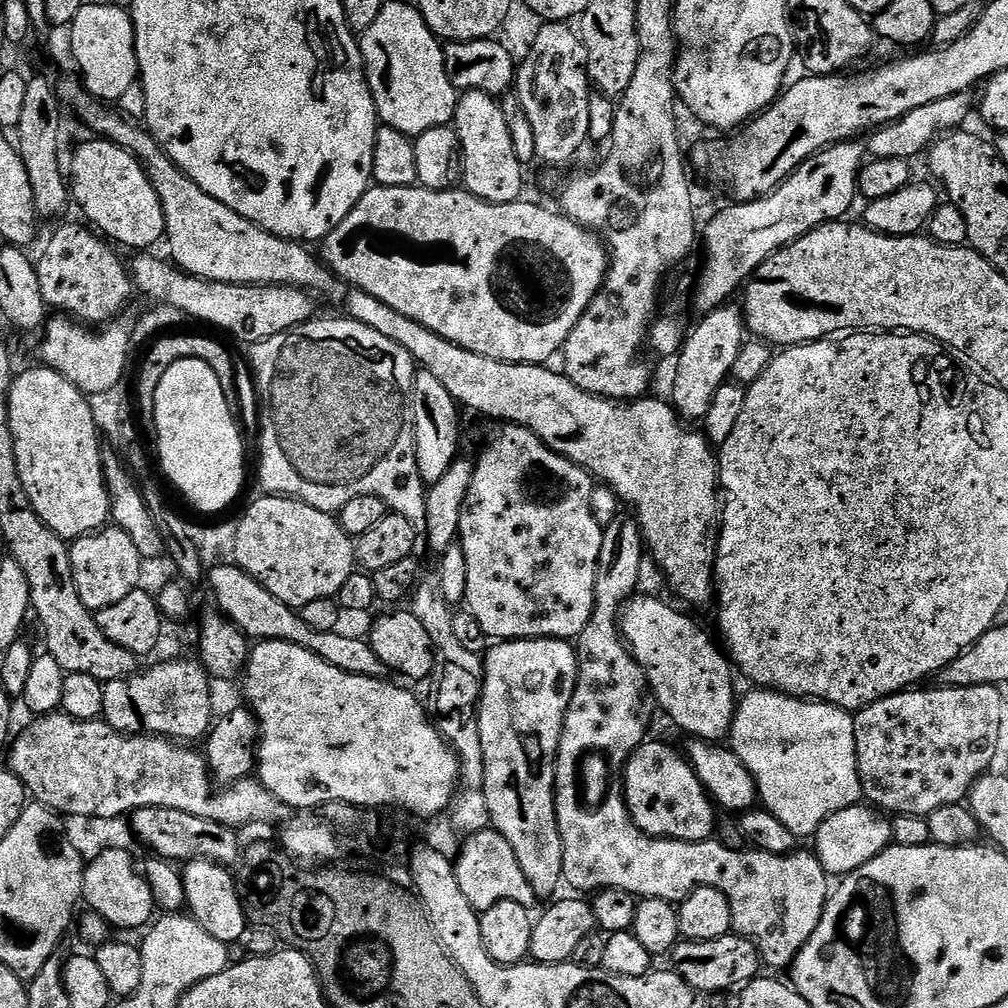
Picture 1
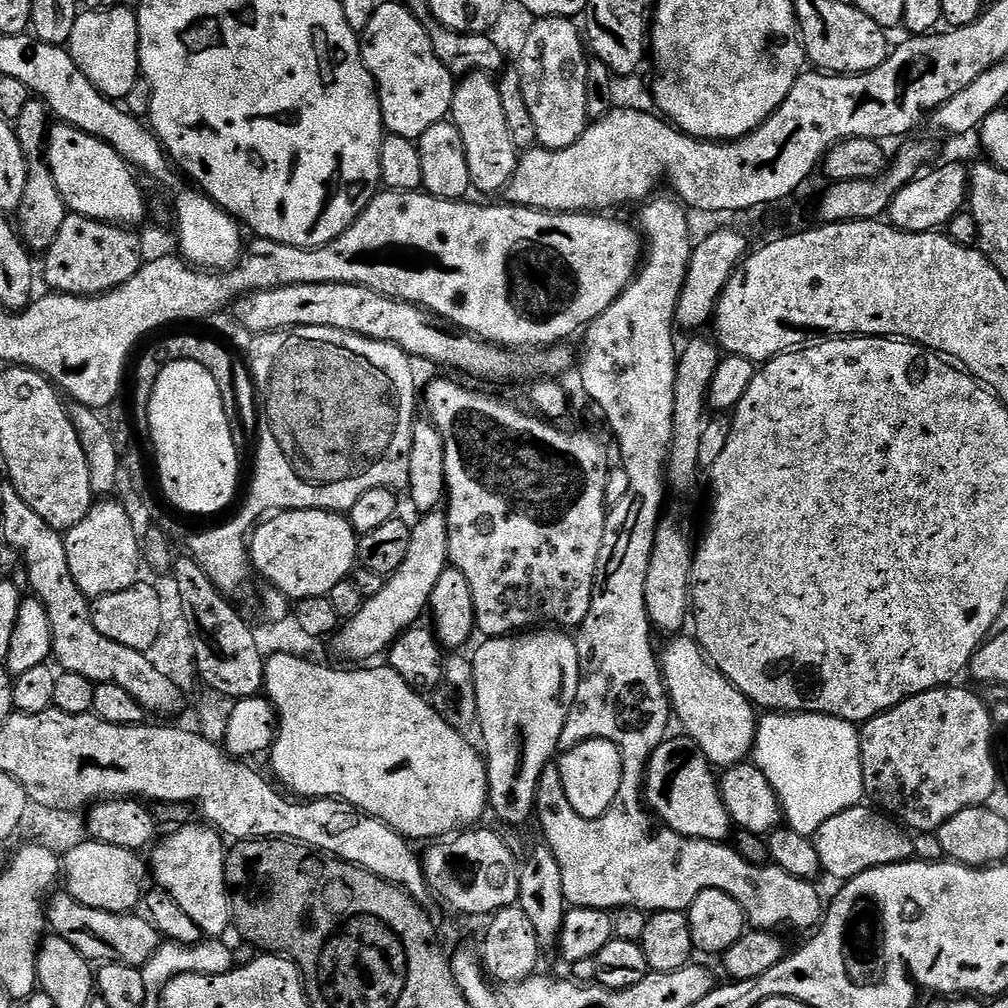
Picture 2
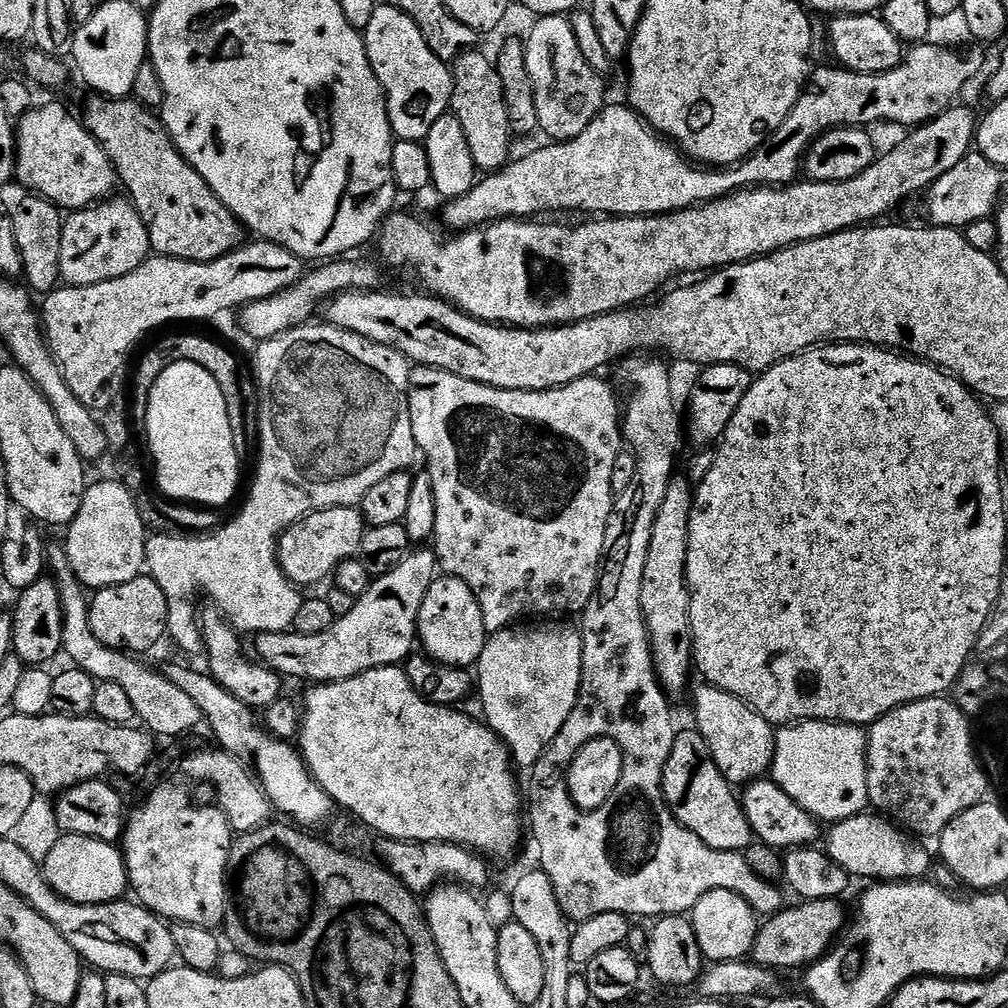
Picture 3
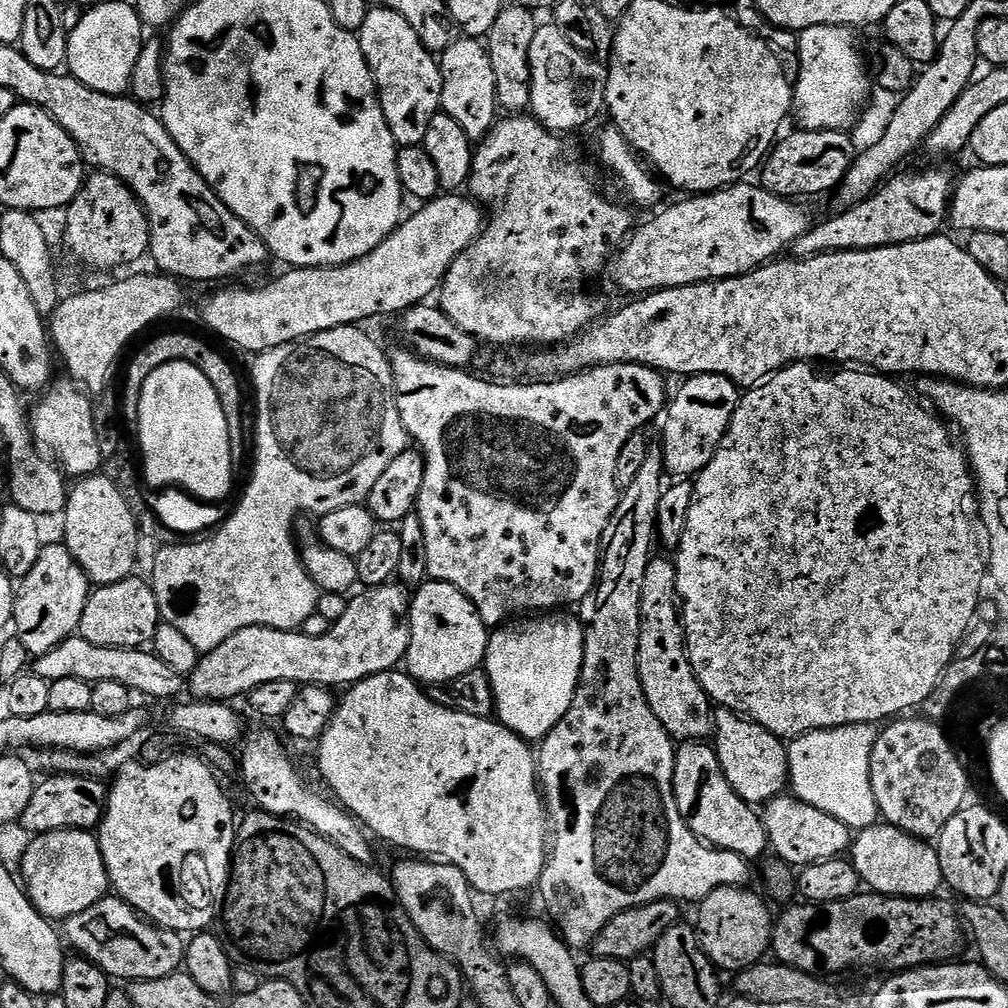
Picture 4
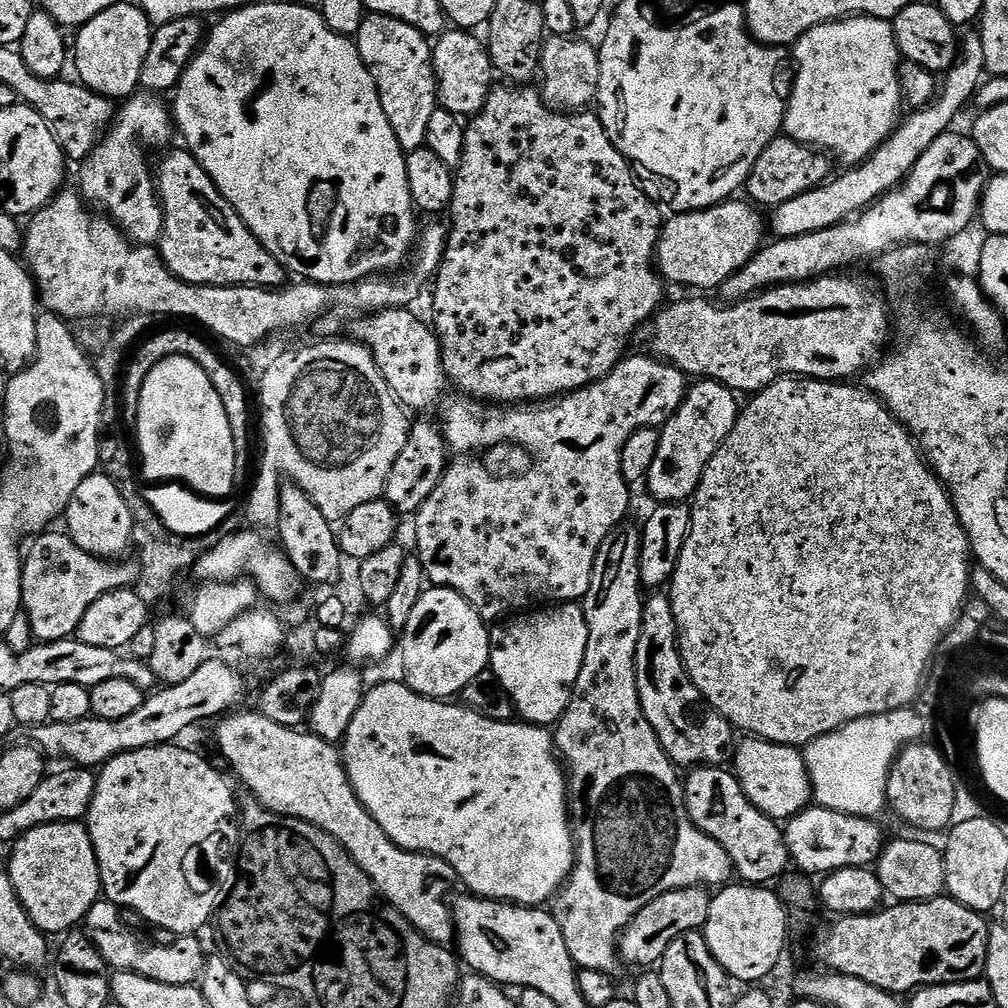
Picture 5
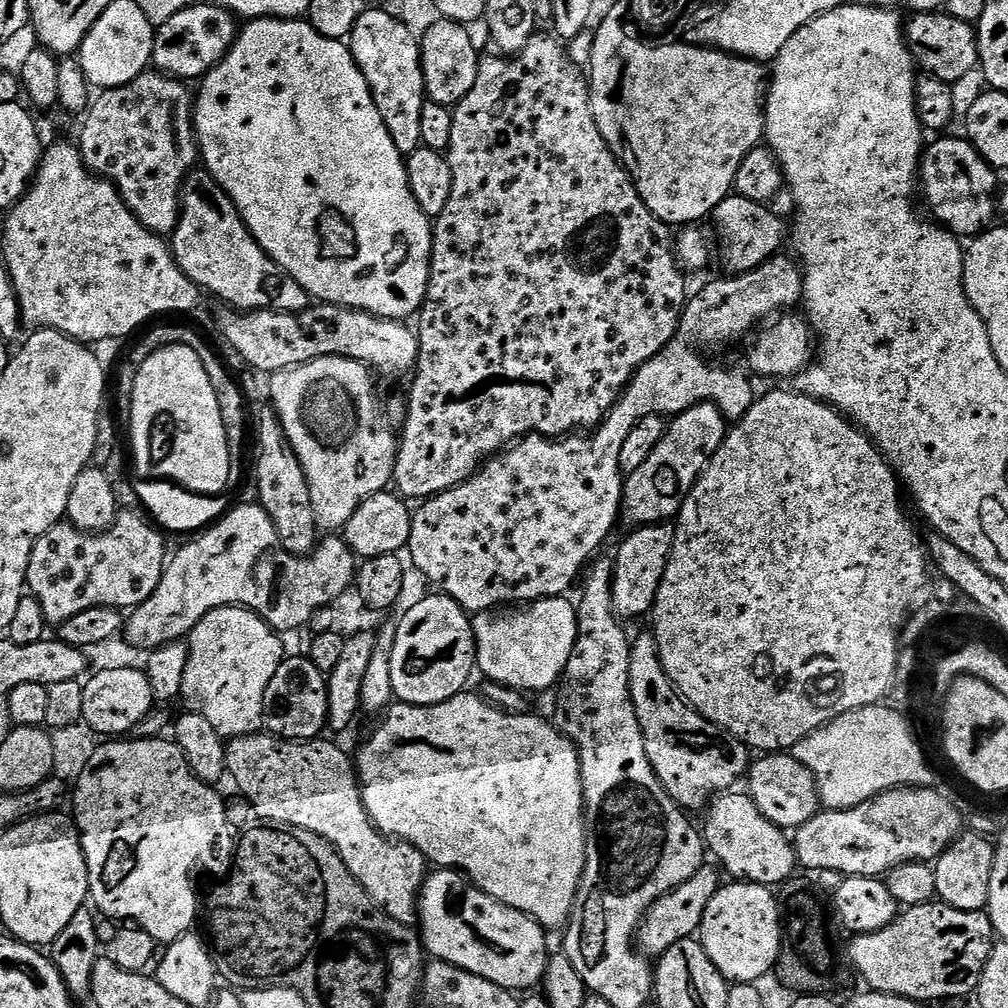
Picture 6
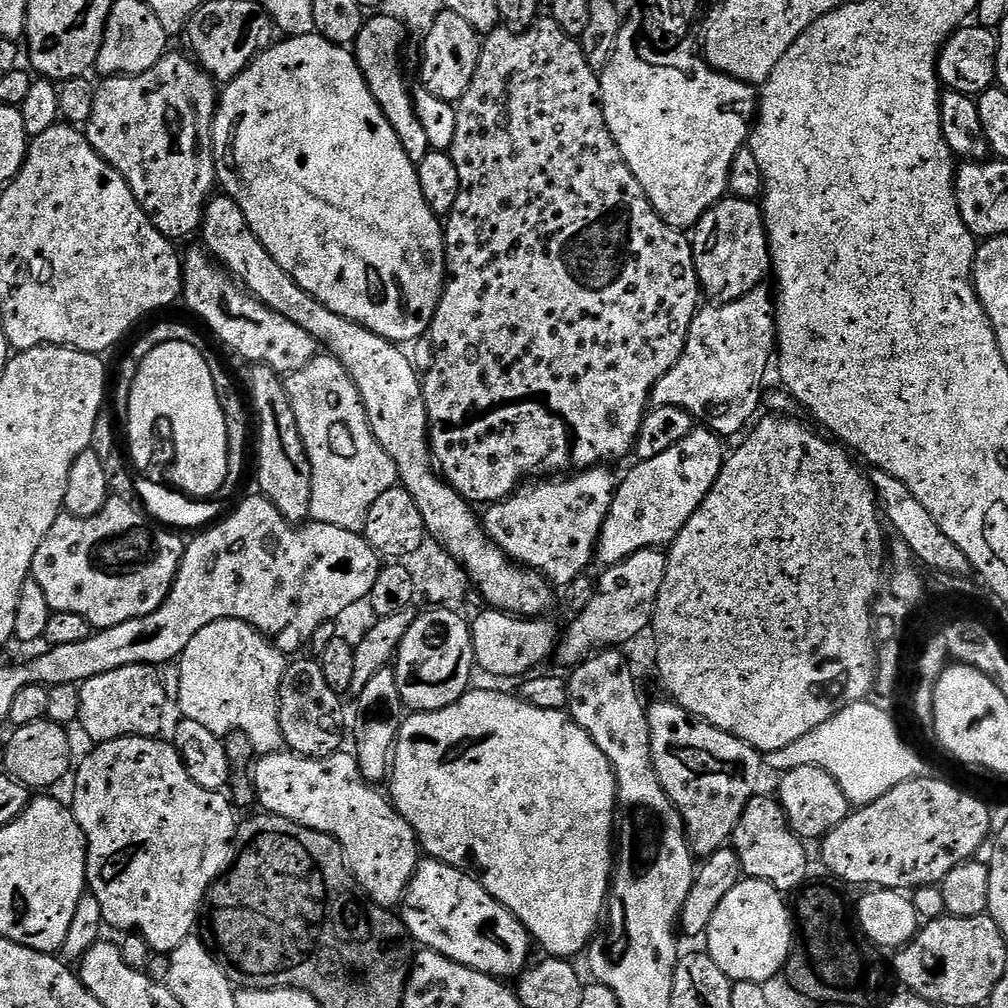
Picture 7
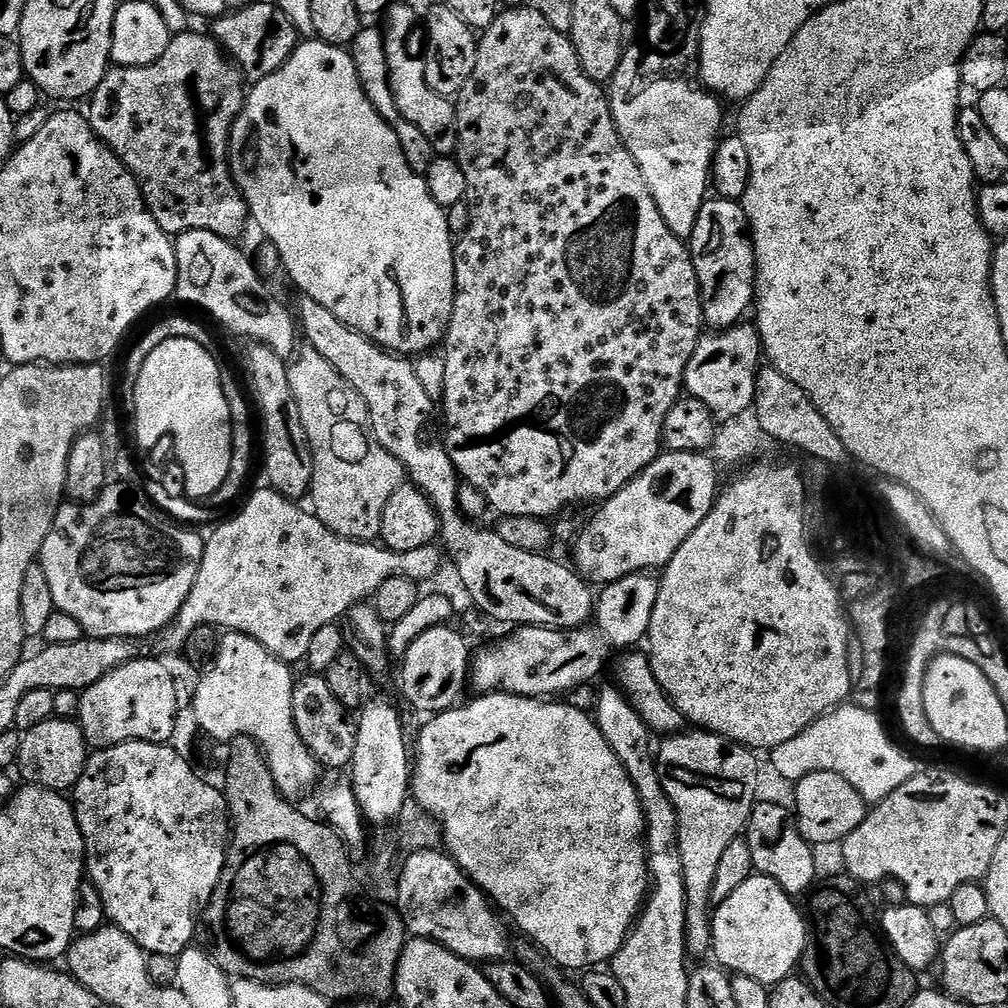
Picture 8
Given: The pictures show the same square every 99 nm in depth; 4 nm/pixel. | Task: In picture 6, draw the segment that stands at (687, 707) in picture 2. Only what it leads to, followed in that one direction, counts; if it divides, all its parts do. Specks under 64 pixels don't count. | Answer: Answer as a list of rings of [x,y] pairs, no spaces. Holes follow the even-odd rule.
[[[768,754],[750,768],[750,795],[760,810],[779,828],[795,830],[816,819],[822,808],[821,789],[812,771],[792,754]]]

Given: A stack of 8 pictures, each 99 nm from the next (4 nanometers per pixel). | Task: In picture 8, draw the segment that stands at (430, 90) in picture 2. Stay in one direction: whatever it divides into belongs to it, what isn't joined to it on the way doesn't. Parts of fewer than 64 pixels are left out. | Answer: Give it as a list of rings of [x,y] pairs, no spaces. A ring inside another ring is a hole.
[[[361,27],[360,33],[350,46],[350,51],[354,70],[358,70],[358,82],[362,82],[362,90],[366,90],[366,98],[370,98],[370,106],[374,106],[374,110],[378,110],[380,117],[392,127],[394,134],[398,134],[402,154],[406,154],[406,162],[410,162],[410,170],[426,174],[437,155],[430,146],[430,138],[426,138],[426,134],[422,134],[418,126],[406,122],[406,118],[402,118],[398,110],[398,102],[394,100],[394,90],[390,88],[390,66],[386,66],[386,42],[383,31],[379,27]]]

